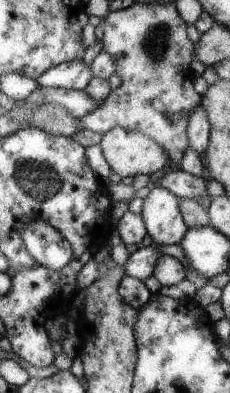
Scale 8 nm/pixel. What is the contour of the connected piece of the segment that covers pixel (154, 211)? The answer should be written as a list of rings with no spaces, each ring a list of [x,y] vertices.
[[[151,187],[141,214],[147,225],[148,242],[159,247],[178,245],[188,232],[180,198],[164,187]]]

